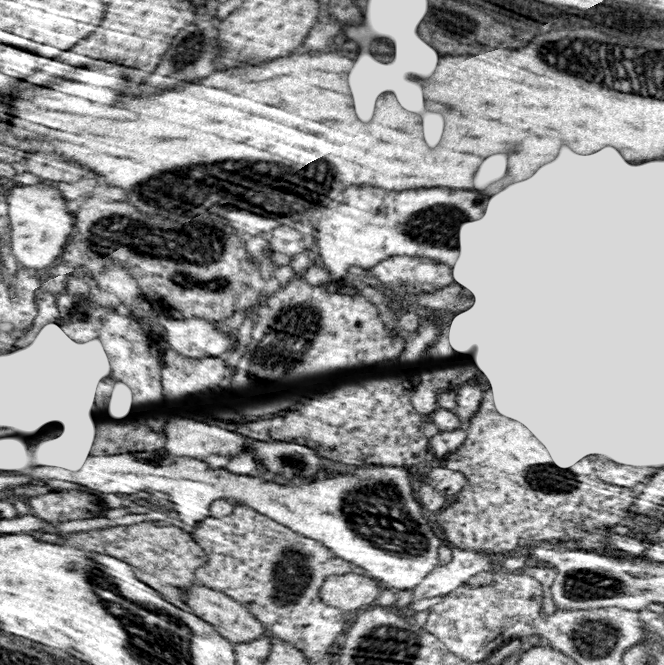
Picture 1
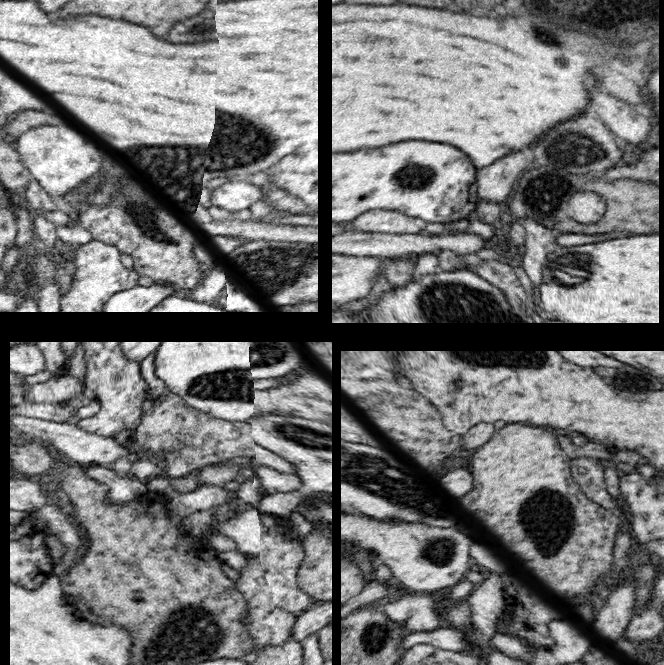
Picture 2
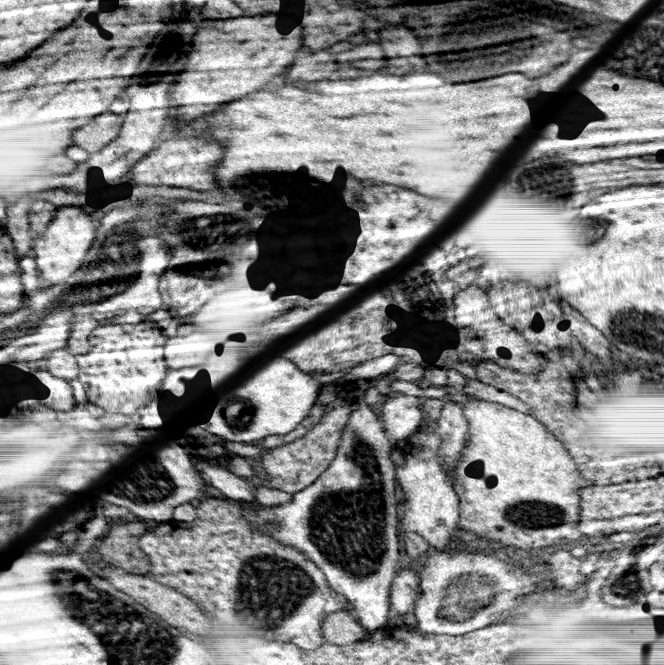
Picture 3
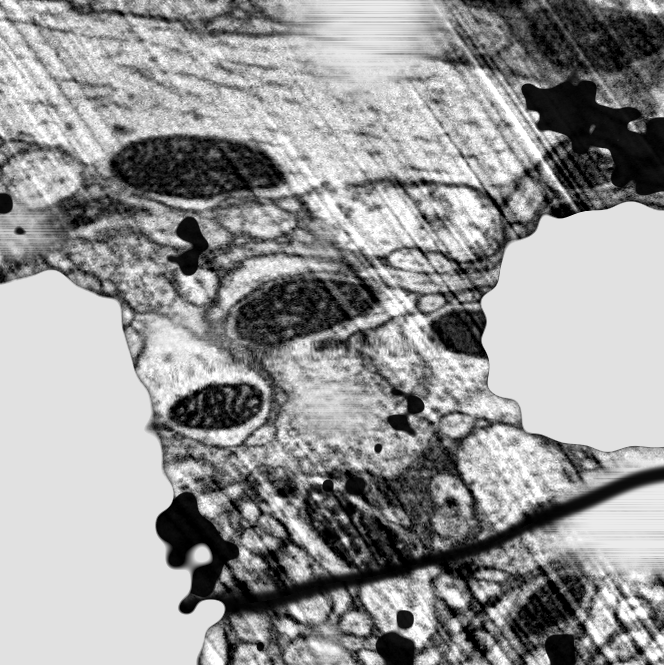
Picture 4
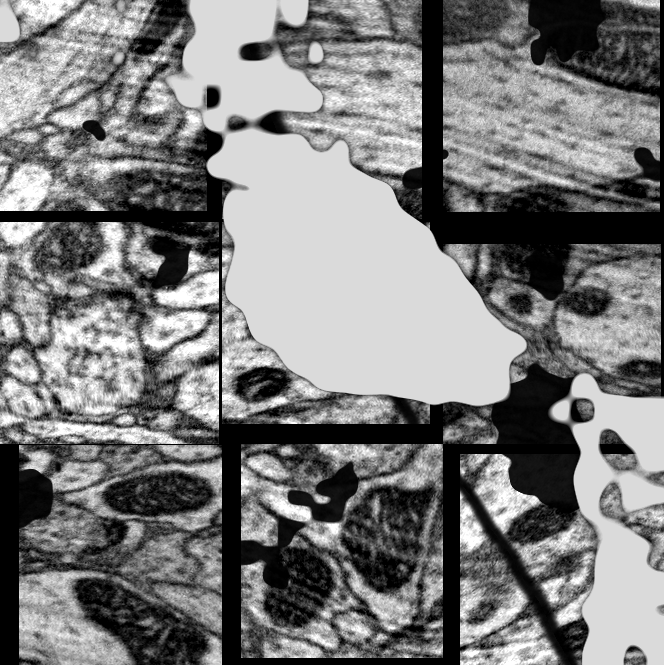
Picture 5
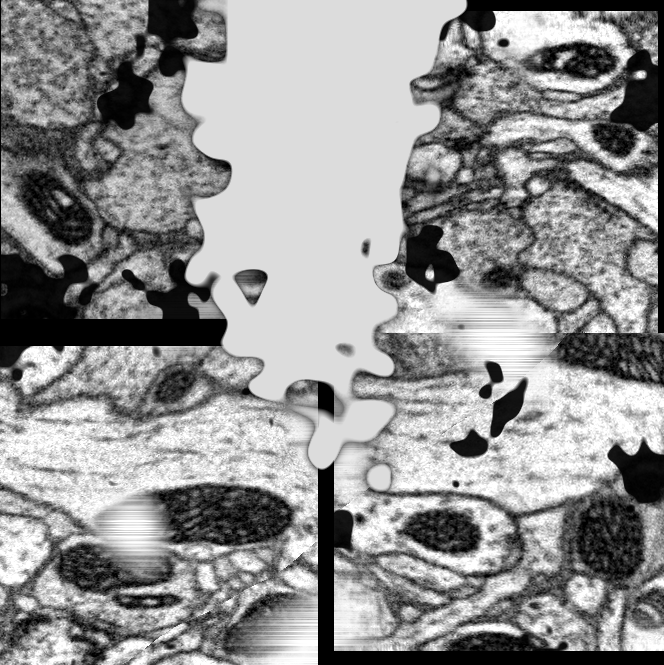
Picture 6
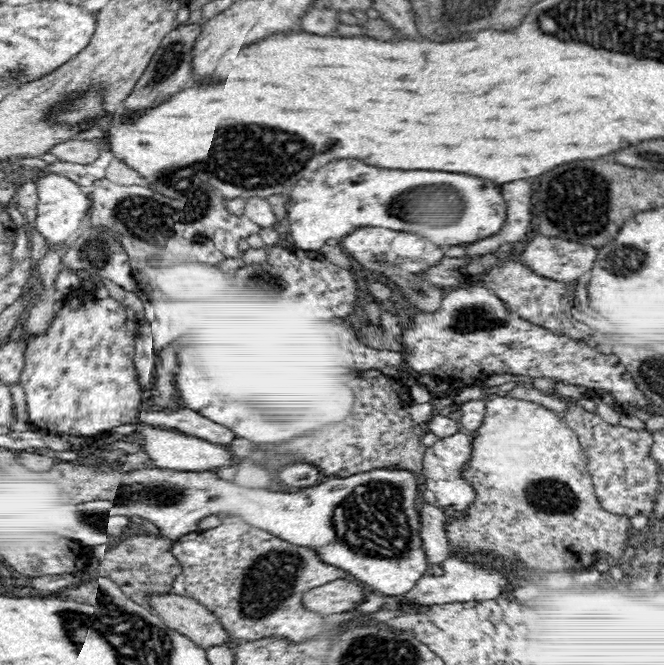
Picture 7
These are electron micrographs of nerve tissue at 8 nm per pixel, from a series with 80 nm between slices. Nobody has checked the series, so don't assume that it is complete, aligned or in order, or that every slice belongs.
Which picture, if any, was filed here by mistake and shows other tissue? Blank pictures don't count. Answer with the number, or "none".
none

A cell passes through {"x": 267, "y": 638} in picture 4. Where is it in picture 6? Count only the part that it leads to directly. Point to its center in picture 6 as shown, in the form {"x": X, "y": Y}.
{"x": 562, "y": 294}

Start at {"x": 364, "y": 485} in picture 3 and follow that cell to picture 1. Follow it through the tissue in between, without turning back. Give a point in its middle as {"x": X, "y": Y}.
{"x": 370, "y": 516}

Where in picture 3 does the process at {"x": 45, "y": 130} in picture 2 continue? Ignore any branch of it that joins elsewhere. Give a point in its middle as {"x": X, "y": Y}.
{"x": 58, "y": 255}

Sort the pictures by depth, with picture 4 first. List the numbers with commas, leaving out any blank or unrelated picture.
4, 2, 6, 1, 7, 5, 3

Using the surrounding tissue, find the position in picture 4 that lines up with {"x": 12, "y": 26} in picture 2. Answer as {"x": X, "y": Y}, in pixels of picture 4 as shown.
{"x": 35, "y": 26}

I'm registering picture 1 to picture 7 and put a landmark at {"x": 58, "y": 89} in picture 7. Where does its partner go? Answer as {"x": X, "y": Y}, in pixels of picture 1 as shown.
{"x": 56, "y": 85}

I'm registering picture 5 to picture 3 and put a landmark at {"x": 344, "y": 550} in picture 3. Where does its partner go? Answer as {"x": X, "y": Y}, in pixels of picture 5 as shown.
{"x": 378, "y": 551}

